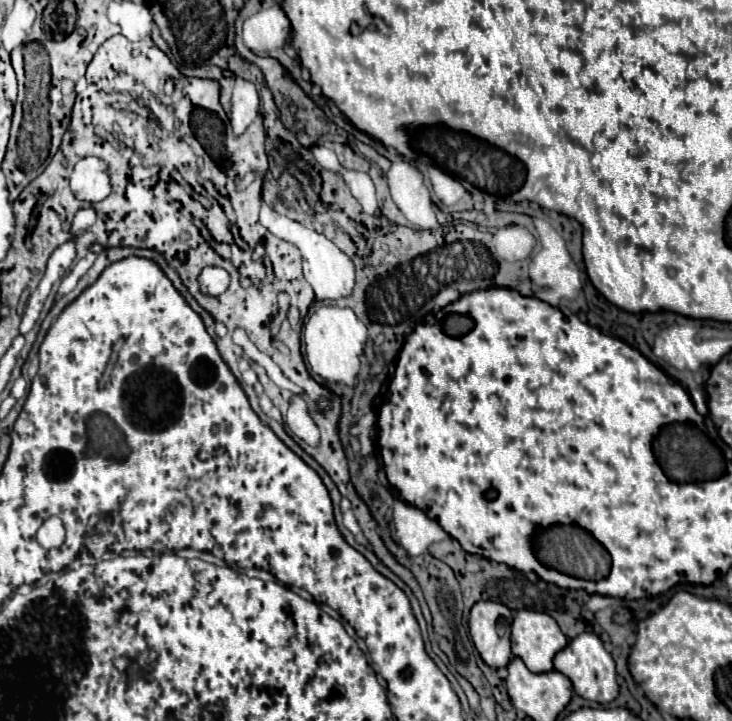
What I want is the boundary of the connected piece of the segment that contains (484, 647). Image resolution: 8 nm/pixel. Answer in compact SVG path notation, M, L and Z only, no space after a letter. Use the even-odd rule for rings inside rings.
M481 600L471 608L469 632L479 656L491 668L507 666L511 660L511 620L513 612L503 604Z

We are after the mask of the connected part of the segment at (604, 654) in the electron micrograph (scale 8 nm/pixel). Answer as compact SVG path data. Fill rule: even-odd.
M583 632L577 638L573 638L563 650L559 650L553 658L553 668L561 674L565 674L571 684L573 690L593 702L599 704L607 704L611 700L617 698L619 694L619 684L617 684L617 672L615 672L615 662L611 658L611 654L605 650L603 642L599 640L599 636L591 634L591 632Z

